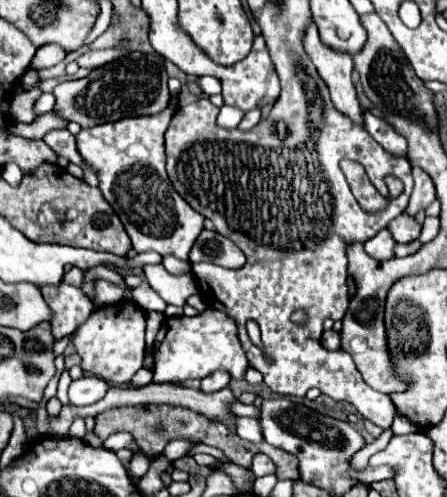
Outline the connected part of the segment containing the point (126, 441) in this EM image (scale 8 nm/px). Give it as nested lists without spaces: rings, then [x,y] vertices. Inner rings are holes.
[[[118,432],[118,434],[108,436],[108,438],[104,440],[104,448],[112,450],[112,452],[116,452],[116,450],[120,450],[120,448],[130,448],[130,450],[134,450],[134,452],[140,450],[140,448],[134,444],[134,438],[132,438],[130,434],[126,434],[126,432]]]

